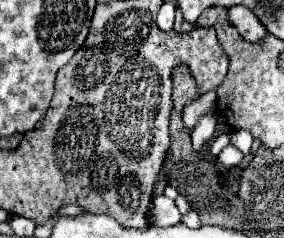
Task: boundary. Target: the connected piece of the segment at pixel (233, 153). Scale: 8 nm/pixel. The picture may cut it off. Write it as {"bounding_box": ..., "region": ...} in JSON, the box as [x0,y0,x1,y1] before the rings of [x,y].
{"bounding_box":[217,144,243,168],"region":[[[229,144],[229,146],[225,146],[225,148],[221,150],[221,154],[217,156],[217,160],[219,160],[225,168],[233,168],[233,166],[237,166],[237,164],[243,160],[243,152],[241,152],[237,146]]]}

